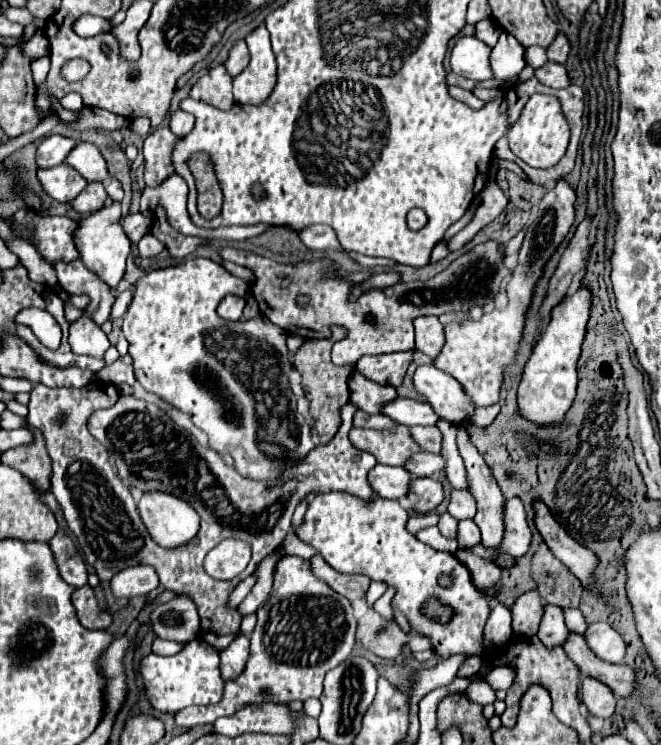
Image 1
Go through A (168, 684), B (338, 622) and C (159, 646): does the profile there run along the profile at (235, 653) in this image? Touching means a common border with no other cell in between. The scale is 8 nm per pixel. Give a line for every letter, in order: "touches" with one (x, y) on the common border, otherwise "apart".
A: touches (220, 666)
B: touches (245, 663)
C: apart

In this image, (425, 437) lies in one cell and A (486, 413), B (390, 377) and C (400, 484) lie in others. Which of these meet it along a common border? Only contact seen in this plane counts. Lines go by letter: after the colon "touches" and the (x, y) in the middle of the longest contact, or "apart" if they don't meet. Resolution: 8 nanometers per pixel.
A: apart
B: apart
C: apart

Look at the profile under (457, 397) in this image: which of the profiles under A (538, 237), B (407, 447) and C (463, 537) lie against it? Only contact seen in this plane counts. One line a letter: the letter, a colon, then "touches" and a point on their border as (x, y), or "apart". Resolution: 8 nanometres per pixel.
A: touches (457, 382)
B: apart
C: apart

